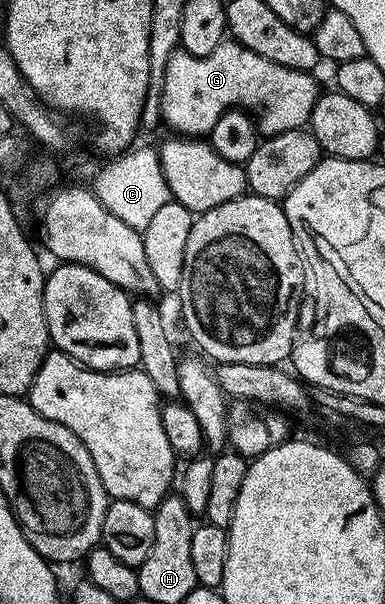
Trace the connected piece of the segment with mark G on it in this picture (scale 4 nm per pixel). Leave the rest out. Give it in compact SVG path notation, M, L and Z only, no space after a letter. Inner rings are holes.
M233 39L223 40L221 45L212 51L212 55L197 57L185 51L175 51L164 68L163 89L161 93L161 120L164 125L178 135L189 135L195 139L205 138L216 127L216 119L228 109L259 105L256 112L256 125L266 137L284 131L303 128L309 122L314 105L320 96L318 81L313 72L305 73L289 69L283 65L264 59L264 55L256 55L256 51L248 51L240 42Z

